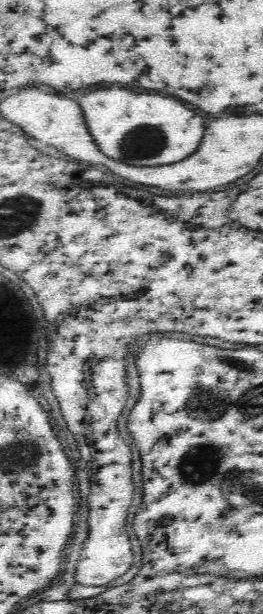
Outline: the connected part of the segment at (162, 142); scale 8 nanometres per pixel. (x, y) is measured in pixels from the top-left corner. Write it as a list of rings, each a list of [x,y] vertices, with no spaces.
[[[120,87],[88,93],[77,102],[98,149],[106,157],[130,163],[132,167],[154,167],[186,159],[198,149],[206,125],[204,118],[180,105],[176,99],[140,95]]]

